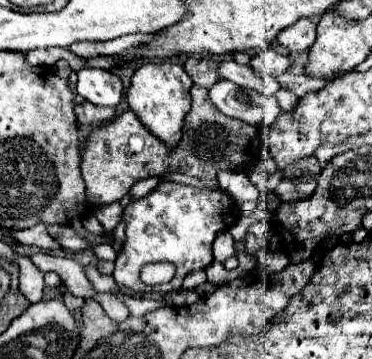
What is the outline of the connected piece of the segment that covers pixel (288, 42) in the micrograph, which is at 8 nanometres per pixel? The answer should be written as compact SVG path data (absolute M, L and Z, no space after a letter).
M302 18L294 22L294 26L288 26L286 30L282 30L278 34L278 42L282 44L282 48L290 52L310 50L310 46L316 40L316 24L318 24L316 18Z

